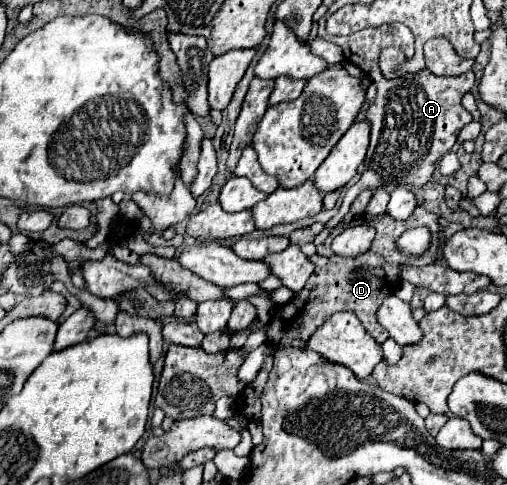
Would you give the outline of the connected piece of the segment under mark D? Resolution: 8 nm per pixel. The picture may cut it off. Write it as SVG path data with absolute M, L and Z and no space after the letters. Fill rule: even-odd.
M416 207L414 215L408 219L408 221L396 221L384 213L384 215L374 215L370 217L370 223L372 227L376 227L376 237L372 241L372 247L360 255L360 257L354 257L354 259L344 259L344 257L338 257L332 253L330 249L330 243L334 239L334 233L322 243L318 245L318 253L320 255L326 255L330 257L330 263L324 267L324 269L316 269L306 287L296 293L296 297L282 305L278 313L272 315L272 321L270 321L270 327L268 327L268 343L272 345L274 351L278 351L280 347L286 347L286 345L298 345L298 347L306 347L308 339L310 339L310 333L320 327L320 323L324 323L330 315L334 315L336 311L354 311L358 315L358 319L362 321L362 325L366 327L366 331L378 341L378 343L384 343L388 339L388 331L384 331L384 327L378 325L376 321L376 311L382 303L382 299L386 295L392 295L398 287L398 275L400 275L400 265L404 263L414 263L414 259L406 257L404 253L400 253L400 249L396 247L396 239L406 231L410 229L412 225L416 223L416 227L427 227L431 233L431 244L424 255L420 255L416 259L418 265L426 265L426 263L432 263L434 259L440 255L439 249L441 246L439 240L439 225L438 217L434 213L428 213L426 209L422 207Z

